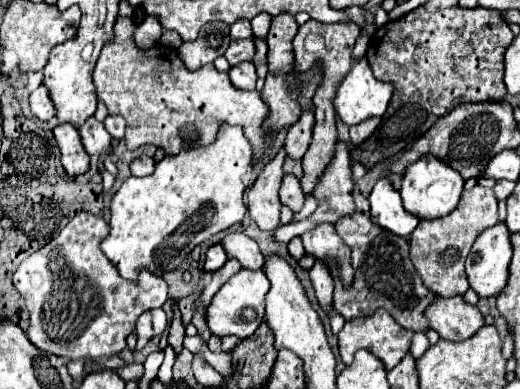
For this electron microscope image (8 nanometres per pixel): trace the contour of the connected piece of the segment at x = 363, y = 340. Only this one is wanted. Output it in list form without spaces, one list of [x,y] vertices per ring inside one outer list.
[[[378,311],[378,315],[370,317],[370,319],[352,319],[346,321],[346,325],[342,327],[342,331],[338,333],[338,347],[340,347],[340,357],[344,361],[344,365],[350,365],[354,359],[354,353],[358,349],[366,349],[370,353],[374,353],[386,367],[386,371],[394,369],[410,351],[410,343],[412,343],[412,331],[406,331],[404,327],[400,327],[396,323],[396,319],[388,313],[388,311]]]

